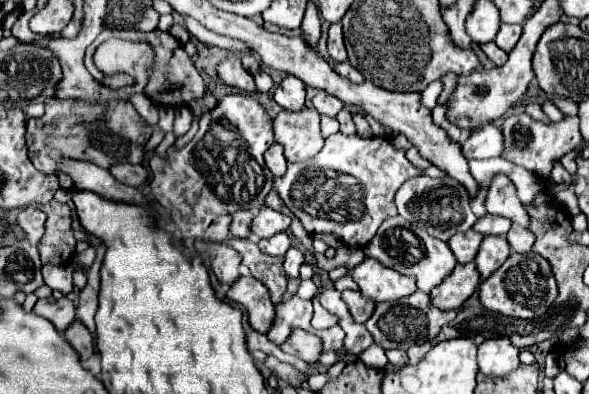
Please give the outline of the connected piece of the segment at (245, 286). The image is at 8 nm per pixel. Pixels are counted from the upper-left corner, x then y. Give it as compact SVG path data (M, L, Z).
M252 275L240 277L226 293L226 297L248 311L248 323L254 331L266 333L274 321L274 305L268 289Z

